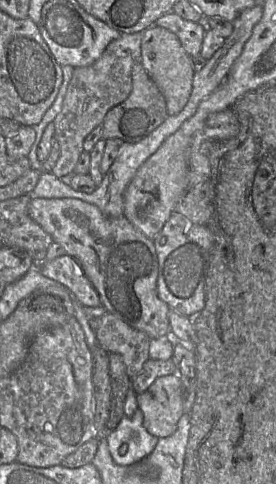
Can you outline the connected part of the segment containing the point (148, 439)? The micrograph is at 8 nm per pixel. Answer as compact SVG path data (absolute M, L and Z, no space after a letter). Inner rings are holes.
M137 408L132 417L125 415L117 428L105 436L114 462L121 466L137 463L148 457L158 442L143 426L143 412Z

